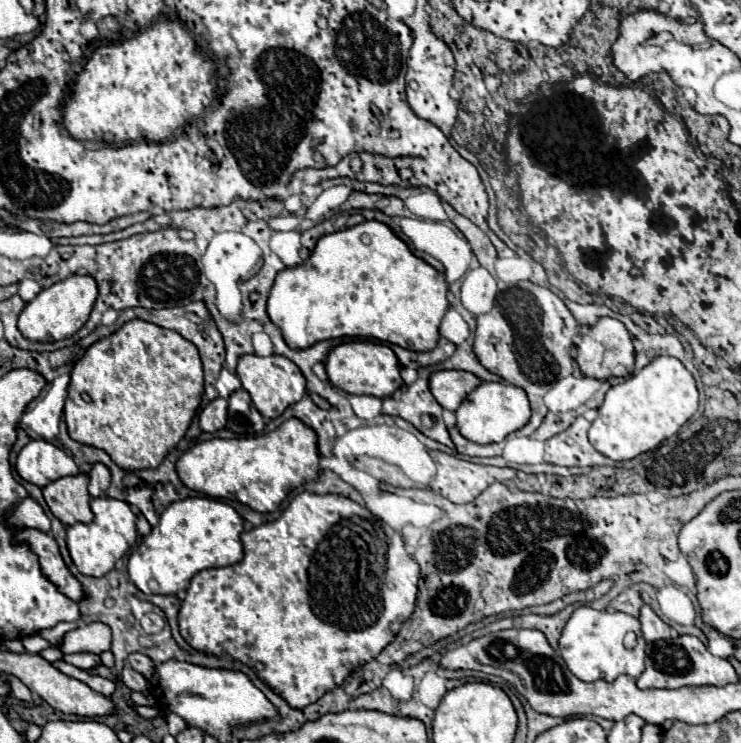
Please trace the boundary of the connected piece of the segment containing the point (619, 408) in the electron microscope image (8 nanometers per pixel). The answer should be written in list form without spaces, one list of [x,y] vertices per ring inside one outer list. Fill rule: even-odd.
[[[658,356],[648,366],[644,366],[638,374],[626,378],[624,382],[612,386],[604,398],[604,404],[598,408],[598,418],[592,422],[588,432],[592,446],[604,456],[622,462],[632,460],[652,448],[656,448],[662,440],[674,436],[682,424],[686,424],[692,414],[698,410],[698,388],[694,376],[686,370],[686,366],[672,356]]]

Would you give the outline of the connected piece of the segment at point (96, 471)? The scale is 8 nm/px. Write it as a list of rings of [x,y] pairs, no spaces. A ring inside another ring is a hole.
[[[100,462],[94,464],[90,470],[90,496],[92,498],[104,496],[108,486],[110,486],[110,470]]]

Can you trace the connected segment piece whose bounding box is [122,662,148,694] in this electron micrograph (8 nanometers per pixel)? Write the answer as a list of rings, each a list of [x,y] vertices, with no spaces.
[[[128,662],[124,664],[124,670],[122,670],[122,680],[124,680],[124,684],[130,688],[130,690],[136,690],[136,692],[148,692],[148,682],[146,682],[146,678],[140,674],[140,672],[136,672]]]

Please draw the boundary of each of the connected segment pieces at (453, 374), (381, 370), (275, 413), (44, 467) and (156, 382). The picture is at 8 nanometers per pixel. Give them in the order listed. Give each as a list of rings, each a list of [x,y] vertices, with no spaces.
[[[438,370],[430,376],[430,392],[438,400],[438,404],[446,410],[456,410],[460,402],[470,394],[480,380],[462,370]]]
[[[354,340],[334,346],[330,350],[330,356],[326,358],[326,372],[332,386],[348,394],[368,394],[376,398],[386,398],[392,396],[392,392],[402,386],[398,358],[386,344],[380,342]]]
[[[246,354],[238,360],[236,374],[242,380],[242,386],[250,392],[250,398],[256,410],[266,418],[278,418],[290,404],[296,404],[298,400],[302,400],[306,390],[306,380],[298,370],[298,366],[292,360],[286,360],[284,356],[278,356],[278,354],[272,354],[266,358],[256,354]]]
[[[30,440],[18,454],[16,470],[22,480],[40,488],[58,478],[78,474],[78,466],[72,456],[46,440]]]
[[[130,320],[114,334],[94,342],[74,364],[70,374],[64,418],[68,434],[88,446],[102,448],[124,470],[158,468],[164,456],[186,434],[204,394],[204,373],[199,352],[174,330],[146,320]]]

